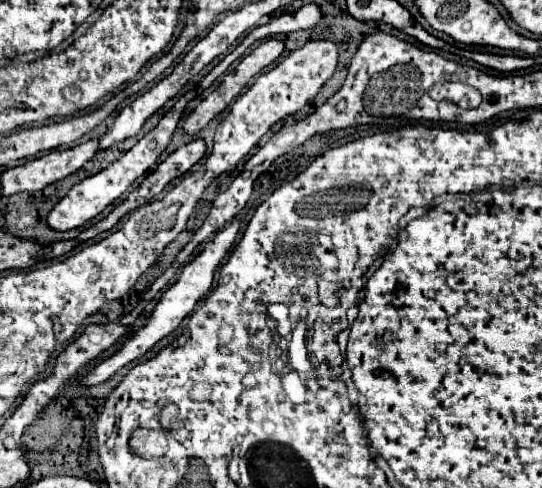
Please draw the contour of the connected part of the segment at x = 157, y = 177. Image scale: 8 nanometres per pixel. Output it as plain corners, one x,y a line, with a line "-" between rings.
196,139
190,141
182,147
178,147
172,155
168,155
152,173
150,177
144,181
144,185
150,187
152,195
158,195
172,179
184,175
186,171
190,171
192,165
196,165
206,153
206,143
204,139

